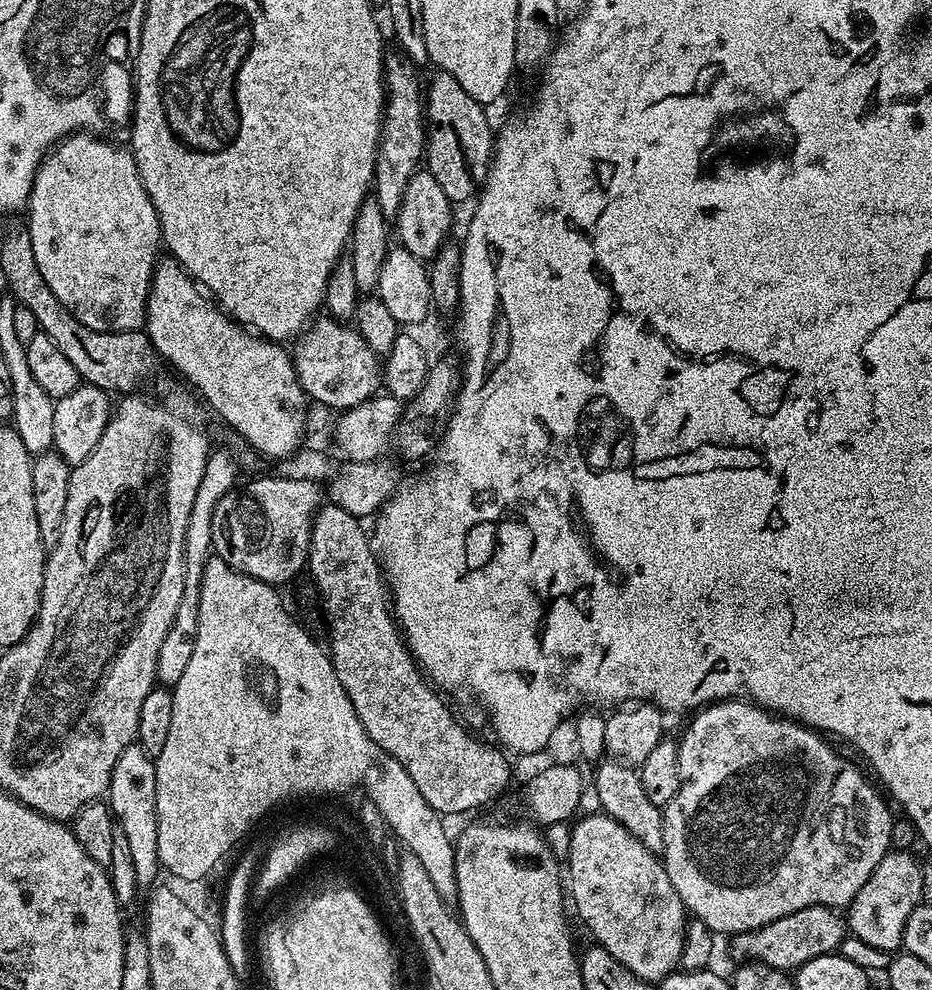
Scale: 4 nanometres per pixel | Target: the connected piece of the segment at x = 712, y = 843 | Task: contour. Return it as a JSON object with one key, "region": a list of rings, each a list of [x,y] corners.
{"region":[[[747,699],[721,700],[701,707],[691,720],[692,725],[685,730],[684,737],[679,737],[678,740],[680,746],[678,794],[674,794],[674,798],[662,810],[664,814],[664,851],[662,853],[664,869],[674,885],[674,890],[678,890],[678,898],[682,898],[685,909],[695,919],[701,920],[714,934],[749,932],[766,926],[778,918],[786,918],[786,914],[794,914],[794,910],[806,910],[810,906],[819,904],[833,910],[847,909],[852,899],[858,894],[858,890],[866,886],[866,878],[874,874],[874,866],[878,866],[878,862],[882,862],[884,855],[892,848],[890,830],[894,812],[888,809],[889,801],[885,793],[871,779],[868,781],[846,757],[839,756],[824,741],[827,739],[816,729],[807,728],[797,720],[790,720],[779,714],[773,715],[767,708],[761,708],[759,704],[751,703]]]}

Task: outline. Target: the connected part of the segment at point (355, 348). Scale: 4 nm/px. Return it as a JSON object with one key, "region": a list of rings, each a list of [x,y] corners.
{"region":[[[330,316],[322,317],[299,337],[298,344],[292,349],[292,361],[296,381],[302,386],[305,397],[312,402],[322,403],[334,412],[341,412],[379,393],[382,364],[357,330]]]}

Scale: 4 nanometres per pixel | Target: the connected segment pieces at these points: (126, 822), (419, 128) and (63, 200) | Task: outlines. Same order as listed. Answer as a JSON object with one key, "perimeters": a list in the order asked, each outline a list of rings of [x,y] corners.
{"perimeters":[[[[133,742],[119,755],[118,762],[111,772],[111,786],[106,794],[113,817],[118,827],[126,834],[138,879],[137,887],[151,887],[161,869],[158,858],[157,776],[153,757]]],[[[385,55],[384,57],[384,116],[380,120],[380,141],[376,151],[376,170],[372,175],[374,199],[378,202],[378,210],[389,222],[395,221],[398,206],[402,206],[402,194],[406,190],[406,182],[421,167],[426,156],[426,104],[422,99],[422,80],[416,77],[417,65],[403,55]]],[[[77,130],[65,136],[49,151],[38,166],[32,192],[28,195],[26,209],[26,223],[34,250],[34,262],[42,274],[42,278],[46,278],[46,286],[50,286],[50,290],[54,290],[54,298],[58,298],[58,302],[62,302],[62,306],[66,306],[66,310],[70,310],[70,314],[74,314],[74,318],[78,318],[78,322],[82,322],[82,326],[90,326],[90,330],[102,330],[103,332],[134,332],[145,327],[144,315],[148,305],[148,290],[152,286],[152,271],[155,270],[158,263],[156,255],[162,252],[160,219],[146,194],[144,183],[138,174],[136,159],[133,158],[127,147],[120,147],[124,146],[96,134],[89,134],[84,130]]]]}

